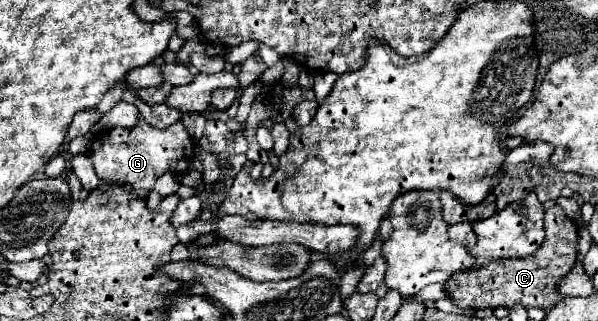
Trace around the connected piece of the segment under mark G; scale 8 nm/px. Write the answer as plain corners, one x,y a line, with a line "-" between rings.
175,122
163,130
149,124
135,124
131,128
113,128
95,138
89,148
89,158
101,180
117,180
135,190
151,190
155,180
165,172
181,174
195,158
195,144
183,122

